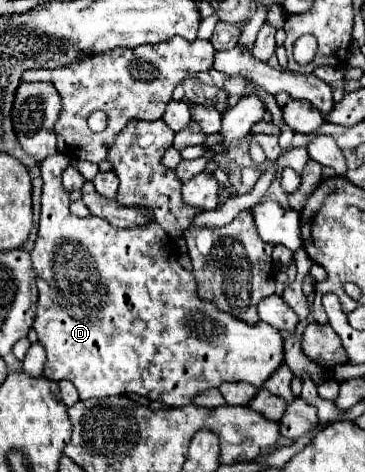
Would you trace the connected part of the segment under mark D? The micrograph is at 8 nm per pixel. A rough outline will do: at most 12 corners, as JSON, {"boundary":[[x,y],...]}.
{"boundary":[[39,163],[43,377],[83,401],[263,387],[281,333],[199,301],[159,223]]}

